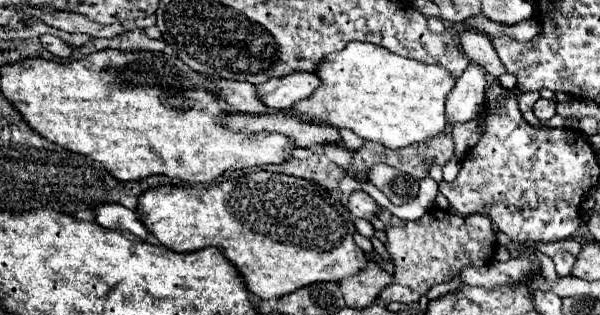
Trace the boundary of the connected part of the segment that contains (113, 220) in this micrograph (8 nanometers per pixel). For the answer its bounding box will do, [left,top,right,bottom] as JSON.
[95,204,151,240]

